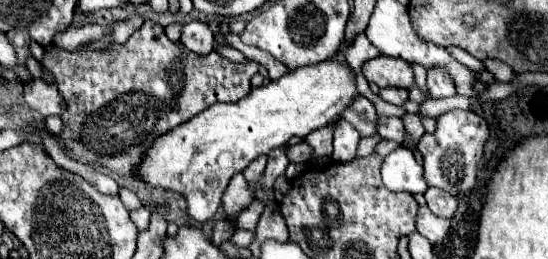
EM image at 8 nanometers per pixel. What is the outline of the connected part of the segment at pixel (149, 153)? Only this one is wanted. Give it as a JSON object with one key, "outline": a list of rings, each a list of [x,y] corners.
{"outline":[[[325,60],[325,62],[313,64],[313,66],[297,68],[275,82],[253,88],[251,94],[239,102],[213,104],[207,110],[203,110],[199,116],[191,118],[189,122],[169,130],[167,134],[161,134],[153,142],[153,146],[149,146],[149,150],[145,150],[145,154],[141,156],[135,176],[151,188],[179,192],[187,202],[187,214],[193,220],[203,224],[203,222],[211,220],[213,214],[217,212],[221,196],[223,196],[227,182],[231,180],[233,174],[247,168],[247,164],[253,162],[257,156],[269,154],[273,148],[285,146],[291,136],[305,138],[309,132],[319,130],[319,128],[327,126],[329,122],[335,122],[339,118],[341,110],[345,106],[349,106],[355,96],[357,96],[355,76],[351,74],[351,68],[347,66],[347,62]]]}

